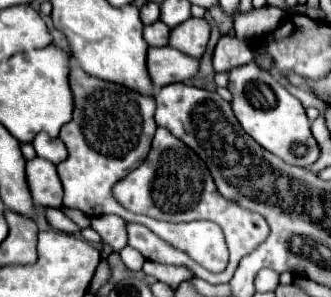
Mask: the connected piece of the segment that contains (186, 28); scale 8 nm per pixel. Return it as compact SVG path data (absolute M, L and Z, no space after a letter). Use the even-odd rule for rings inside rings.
M190 17L186 23L180 23L170 31L168 45L190 57L200 59L202 53L206 51L208 37L210 37L210 25L206 23L206 19Z

